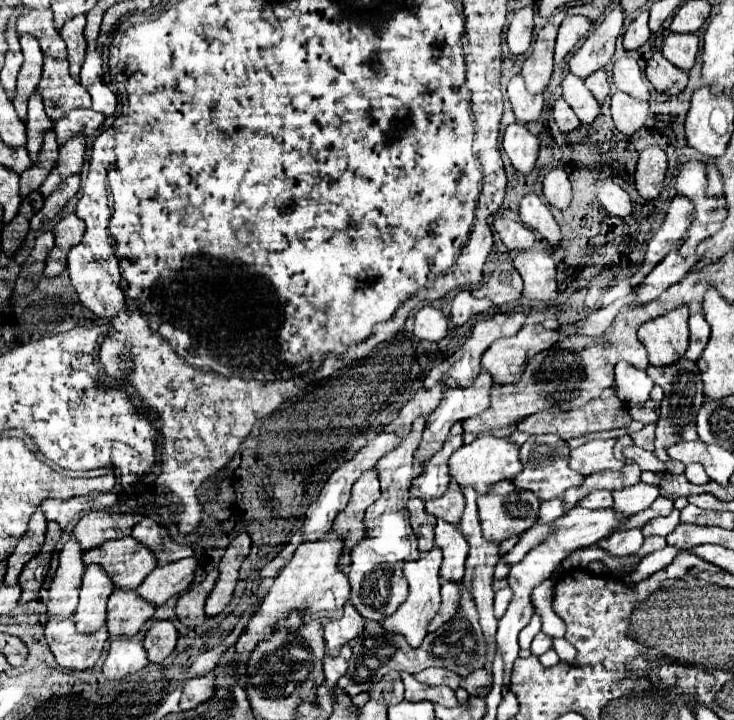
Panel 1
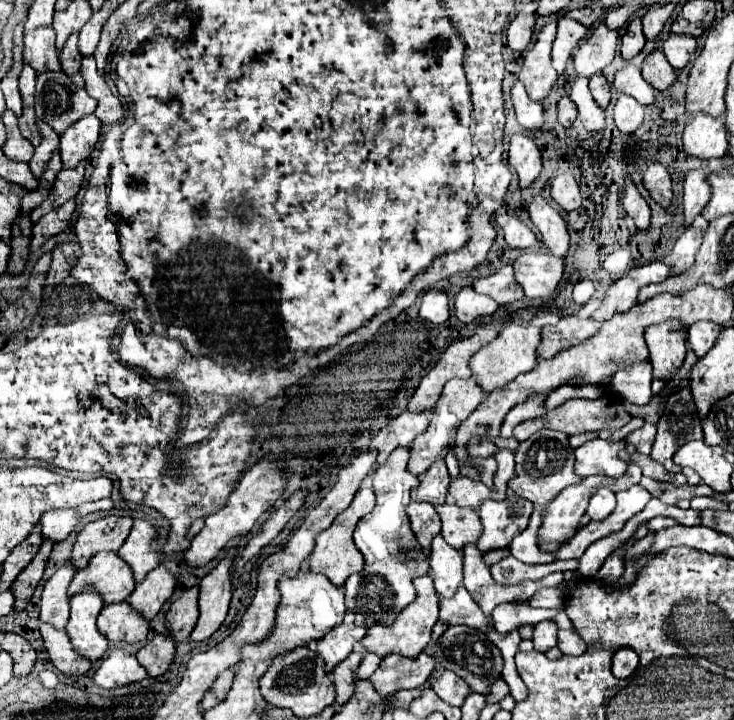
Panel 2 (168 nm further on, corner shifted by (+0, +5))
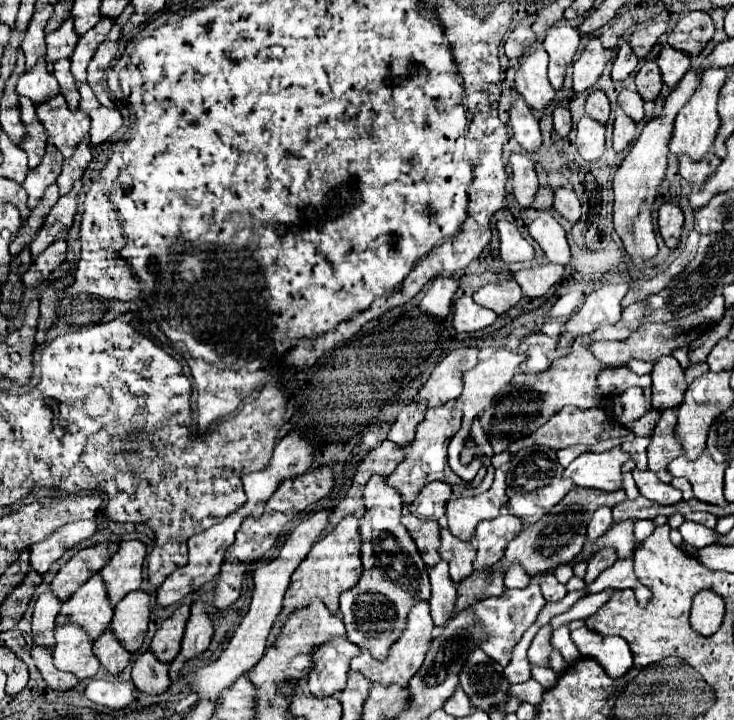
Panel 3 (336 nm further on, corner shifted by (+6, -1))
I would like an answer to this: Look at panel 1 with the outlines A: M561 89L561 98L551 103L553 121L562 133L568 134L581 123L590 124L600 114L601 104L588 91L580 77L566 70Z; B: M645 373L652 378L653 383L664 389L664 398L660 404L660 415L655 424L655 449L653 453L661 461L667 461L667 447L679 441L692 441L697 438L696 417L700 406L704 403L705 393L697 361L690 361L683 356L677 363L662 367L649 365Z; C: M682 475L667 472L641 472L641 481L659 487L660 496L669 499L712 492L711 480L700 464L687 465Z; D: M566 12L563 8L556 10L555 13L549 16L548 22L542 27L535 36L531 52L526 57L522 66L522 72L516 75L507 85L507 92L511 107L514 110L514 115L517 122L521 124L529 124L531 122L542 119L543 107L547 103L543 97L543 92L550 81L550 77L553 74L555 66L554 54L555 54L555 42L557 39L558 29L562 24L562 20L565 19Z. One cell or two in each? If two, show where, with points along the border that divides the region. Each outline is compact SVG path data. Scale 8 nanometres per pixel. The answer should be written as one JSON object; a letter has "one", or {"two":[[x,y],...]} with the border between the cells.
{"A":{"two":[[561,98],[573,110],[581,122]]},"B":"one","C":{"two":[[684,473],[695,484],[709,485]]},"D":{"two":[[522,74],[524,86],[529,91],[542,93]]}}

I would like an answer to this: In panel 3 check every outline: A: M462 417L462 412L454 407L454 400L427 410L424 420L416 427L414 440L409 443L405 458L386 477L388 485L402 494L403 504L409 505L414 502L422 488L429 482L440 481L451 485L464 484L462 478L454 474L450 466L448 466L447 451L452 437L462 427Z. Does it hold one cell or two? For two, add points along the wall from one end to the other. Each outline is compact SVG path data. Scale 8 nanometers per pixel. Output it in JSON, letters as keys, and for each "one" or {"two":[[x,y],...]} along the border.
{"A":"one"}

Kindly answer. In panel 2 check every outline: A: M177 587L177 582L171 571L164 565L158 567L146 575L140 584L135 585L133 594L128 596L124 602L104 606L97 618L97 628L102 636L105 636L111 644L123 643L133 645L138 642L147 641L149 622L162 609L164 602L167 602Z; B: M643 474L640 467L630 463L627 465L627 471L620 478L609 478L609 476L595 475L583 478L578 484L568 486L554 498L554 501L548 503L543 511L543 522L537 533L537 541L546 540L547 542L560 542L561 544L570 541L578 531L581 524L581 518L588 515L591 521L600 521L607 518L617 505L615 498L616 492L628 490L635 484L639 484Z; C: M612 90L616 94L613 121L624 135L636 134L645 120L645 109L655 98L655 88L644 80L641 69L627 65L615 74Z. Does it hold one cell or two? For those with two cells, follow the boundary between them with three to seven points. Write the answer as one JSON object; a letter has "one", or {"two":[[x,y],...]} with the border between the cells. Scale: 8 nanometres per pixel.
{"A":{"two":[[125,601],[137,611],[148,622]]},"B":{"two":[[615,492],[608,487],[600,487],[588,500],[586,514]]},"C":{"two":[[616,94],[624,93],[630,95],[645,108]]}}

